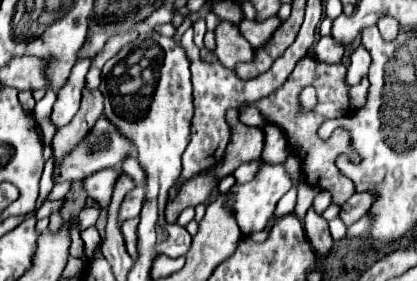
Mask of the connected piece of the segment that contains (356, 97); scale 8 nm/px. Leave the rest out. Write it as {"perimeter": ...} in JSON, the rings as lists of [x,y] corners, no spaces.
{"perimeter":[[[363,76],[363,80],[361,80],[359,86],[349,88],[349,102],[351,102],[353,108],[361,108],[361,106],[365,104],[367,90],[369,90],[369,80],[367,80],[367,76]]]}

